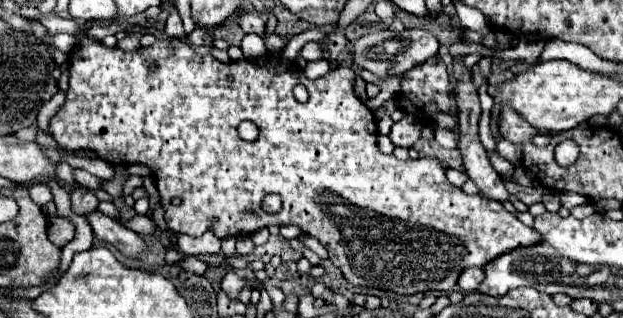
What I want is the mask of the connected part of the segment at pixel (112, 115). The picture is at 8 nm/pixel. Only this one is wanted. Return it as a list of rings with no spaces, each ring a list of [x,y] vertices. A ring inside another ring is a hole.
[[[85,39],[81,45],[75,45],[75,51],[69,55],[69,89],[65,105],[53,115],[49,121],[49,131],[55,137],[55,141],[67,149],[67,151],[93,151],[97,157],[111,165],[129,165],[129,163],[143,163],[153,169],[155,183],[159,185],[161,201],[165,207],[165,223],[175,233],[185,233],[191,237],[201,237],[209,229],[209,219],[215,217],[217,223],[213,227],[215,237],[237,237],[237,235],[251,235],[257,229],[269,227],[269,225],[297,225],[303,229],[303,233],[315,237],[321,241],[321,245],[329,251],[329,259],[335,267],[341,269],[343,277],[351,285],[365,285],[365,287],[377,287],[377,289],[389,289],[403,295],[413,293],[425,293],[425,291],[453,291],[457,285],[459,275],[467,267],[485,267],[493,259],[519,249],[519,247],[531,247],[543,241],[543,237],[533,229],[523,225],[515,215],[511,215],[499,201],[487,199],[483,195],[467,195],[459,187],[453,187],[447,177],[443,163],[431,157],[417,157],[399,161],[395,155],[383,155],[377,147],[377,119],[371,109],[365,107],[365,103],[355,95],[353,83],[355,73],[351,67],[337,67],[335,71],[327,73],[319,79],[307,79],[303,71],[291,61],[287,61],[281,53],[267,53],[257,59],[243,57],[241,61],[233,63],[221,63],[213,55],[197,55],[187,43],[181,39],[157,39],[149,47],[141,47],[133,53],[125,53],[119,47],[105,47],[101,41]],[[155,63],[157,69],[153,73],[147,71],[147,65]],[[297,83],[303,83],[309,91],[307,103],[299,103],[293,95],[293,87]],[[241,121],[253,121],[259,127],[259,137],[255,143],[247,143],[237,135],[237,125]],[[267,193],[279,193],[283,199],[283,209],[277,215],[269,215],[261,209],[261,201]]]

